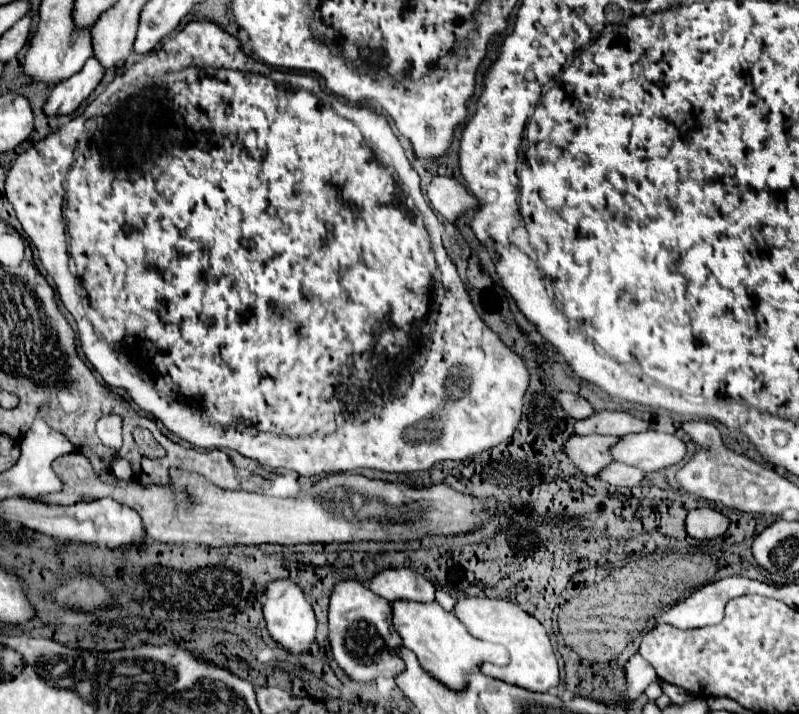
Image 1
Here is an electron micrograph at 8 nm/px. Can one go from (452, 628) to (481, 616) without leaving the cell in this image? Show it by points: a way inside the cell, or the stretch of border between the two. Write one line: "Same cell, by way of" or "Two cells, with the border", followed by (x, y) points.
Two cells, with the border (453, 611), (453, 614), (455, 614), (455, 616), (467, 627), (467, 630), (475, 638), (487, 642), (499, 643), (506, 648)

